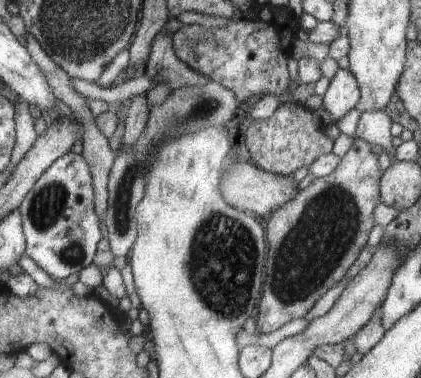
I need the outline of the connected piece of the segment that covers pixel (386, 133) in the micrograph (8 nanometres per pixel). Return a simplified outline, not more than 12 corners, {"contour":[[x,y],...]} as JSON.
{"contour":[[385,109],[363,112],[356,136],[393,148],[393,119]]}

